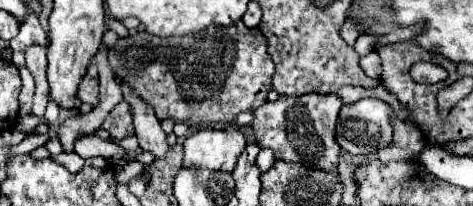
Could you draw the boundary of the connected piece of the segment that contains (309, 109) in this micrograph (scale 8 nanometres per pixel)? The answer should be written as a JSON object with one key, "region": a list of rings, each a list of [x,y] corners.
{"region":[[[304,94],[298,98],[290,98],[290,96],[280,96],[276,102],[266,102],[260,108],[254,110],[254,122],[252,122],[252,130],[256,134],[256,142],[262,148],[272,148],[274,156],[286,162],[300,162],[304,166],[310,168],[322,168],[322,170],[336,170],[338,166],[338,154],[340,154],[340,146],[334,138],[336,132],[336,120],[338,120],[338,112],[344,106],[342,98],[338,94]]]}

